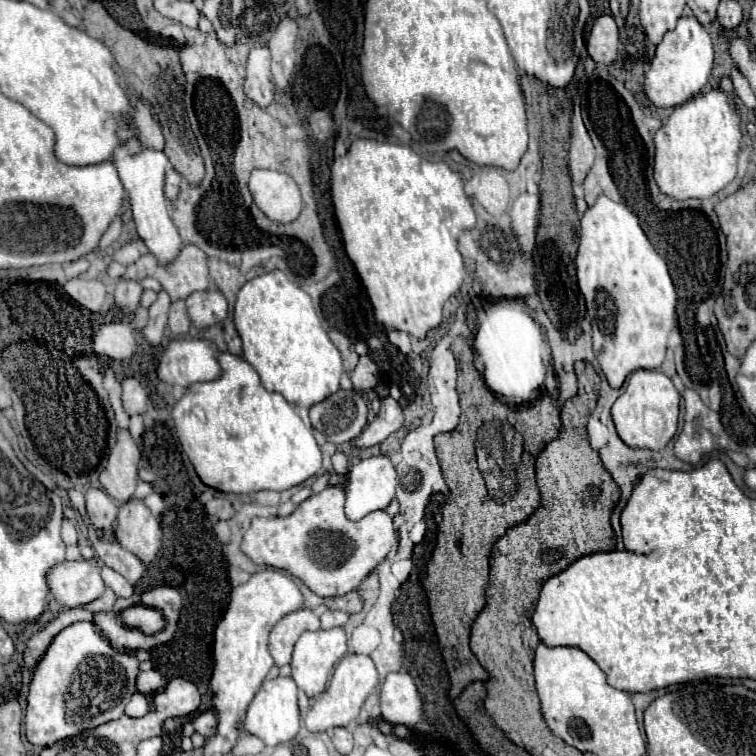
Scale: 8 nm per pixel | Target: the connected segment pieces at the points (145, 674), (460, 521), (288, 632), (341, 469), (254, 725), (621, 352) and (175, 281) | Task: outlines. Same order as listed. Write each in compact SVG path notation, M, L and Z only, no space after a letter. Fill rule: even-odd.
M149 669L149 671L141 671L139 677L136 678L136 687L139 693L145 695L153 695L163 687L163 677L157 669Z
M461 377L461 407L463 407L463 415L459 425L451 431L451 433L439 433L435 435L435 451L437 451L437 459L443 471L443 477L451 489L451 495L447 499L447 503L443 505L443 523L438 525L437 543L433 551L433 555L427 565L427 576L423 581L423 585L427 595L429 610L433 625L435 625L435 633L439 639L439 651L443 655L449 679L451 679L451 689L449 689L449 697L455 699L469 683L473 681L487 681L489 675L487 671L479 665L477 657L471 653L469 649L469 631L471 631L471 623L475 621L475 617L479 615L479 611L485 607L485 589L489 585L489 553L493 543L505 535L505 531L513 525L519 525L523 521L527 521L533 511L539 507L539 491L519 491L511 497L509 503L495 503L487 489L485 489L485 481L481 471L477 469L477 459L475 459L475 427L483 425L492 420L510 422L517 427L517 431L523 435L523 457L521 463L517 467L517 479L519 475L525 475L525 471L535 471L535 459L537 455L543 451L543 447L553 441L559 435L561 429L561 419L559 419L559 409L555 407L555 403L551 396L544 392L533 403L527 405L525 409L509 409L499 405L499 401L493 397L493 393L489 393L489 389L485 387L483 379L477 377Z
M299 609L285 615L271 631L269 653L275 659L275 665L287 665L291 661L293 645L303 631L319 631L319 617L311 609Z
M335 453L333 455L333 471L341 477L349 475L349 457L343 453Z
M275 677L261 685L249 703L243 729L251 735L257 735L265 745L273 747L279 743L291 741L299 731L299 707L297 707L297 687L291 677Z
M601 195L593 207L589 207L581 219L581 239L579 239L579 246L577 255L575 258L577 285L579 291L583 297L585 297L585 303L587 303L587 315L591 317L591 325L593 325L593 351L595 351L595 357L601 365L601 371L605 373L609 385L613 389L619 389L625 381L625 377L631 373L631 371L637 371L637 369L655 369L663 363L665 359L665 343L667 343L667 337L671 333L673 327L677 327L677 313L675 313L675 305L677 305L677 295L675 295L675 287L673 287L673 281L669 277L669 271L667 271L667 263L659 257L659 253L655 251L655 247L649 243L649 239L645 237L643 229L639 227L639 219L623 205L623 203L615 203L611 199L607 199L605 195Z
M185 245L179 257L167 265L159 265L155 259L145 261L145 257L141 257L137 261L137 267L139 279L145 275L155 277L173 299L187 299L195 291L209 289L207 257L195 245ZM143 269L147 271L145 275Z

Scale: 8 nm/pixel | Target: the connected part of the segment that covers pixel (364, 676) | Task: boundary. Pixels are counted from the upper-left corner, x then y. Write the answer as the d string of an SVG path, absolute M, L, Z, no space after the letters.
M345 655L337 663L325 693L321 693L315 699L309 715L305 717L307 729L309 731L329 731L333 727L347 727L349 723L353 723L357 719L359 709L363 707L367 695L377 687L377 683L379 683L377 669L369 655Z

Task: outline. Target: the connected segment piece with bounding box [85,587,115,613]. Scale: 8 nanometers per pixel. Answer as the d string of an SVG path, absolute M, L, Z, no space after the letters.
M107 587L105 589L105 593L99 597L99 599L95 599L95 601L91 601L91 603L87 603L85 607L89 609L89 611L111 611L111 607L113 607L113 603L115 603L115 593Z

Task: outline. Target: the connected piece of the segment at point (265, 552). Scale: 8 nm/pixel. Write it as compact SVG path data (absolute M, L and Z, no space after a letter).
M325 487L321 493L305 499L287 517L255 517L243 535L241 549L259 565L289 571L321 597L345 595L357 589L387 553L395 549L399 535L385 511L379 509L359 521L349 521L343 505L345 489Z

